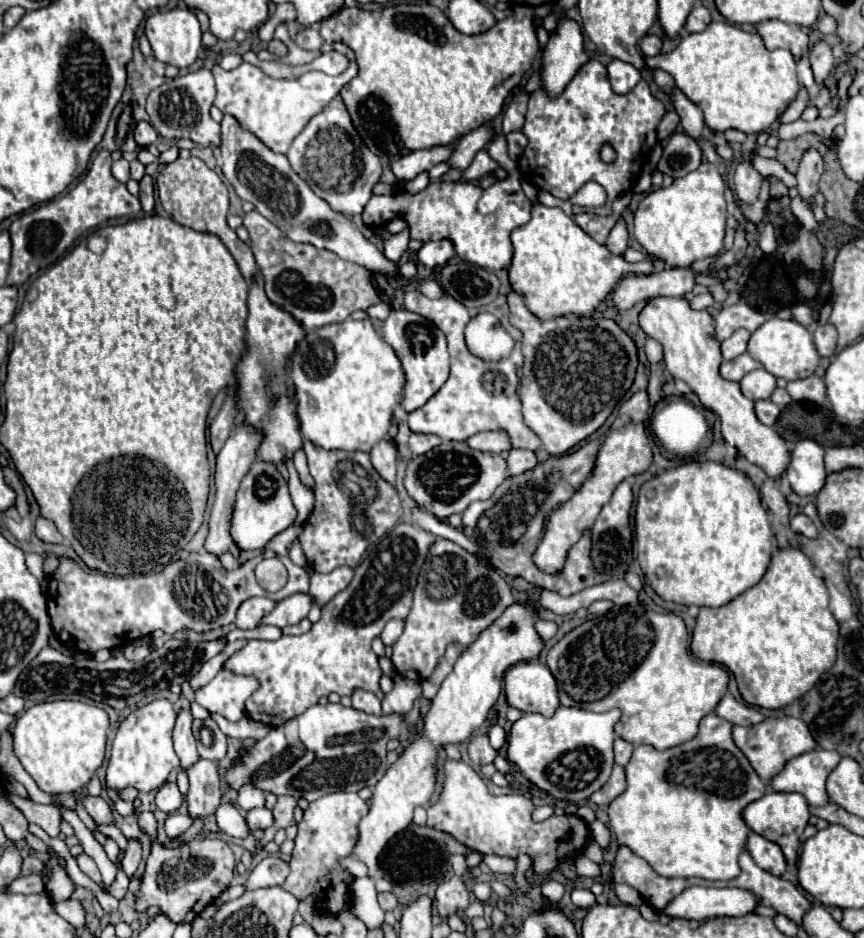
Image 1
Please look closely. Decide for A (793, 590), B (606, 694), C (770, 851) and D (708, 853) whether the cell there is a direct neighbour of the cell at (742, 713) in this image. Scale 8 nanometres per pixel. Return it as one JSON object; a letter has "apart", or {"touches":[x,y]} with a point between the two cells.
{"A":{"touches":[750,704]},"B":{"touches":[719,701]},"C":"apart","D":{"touches":[723,718]}}

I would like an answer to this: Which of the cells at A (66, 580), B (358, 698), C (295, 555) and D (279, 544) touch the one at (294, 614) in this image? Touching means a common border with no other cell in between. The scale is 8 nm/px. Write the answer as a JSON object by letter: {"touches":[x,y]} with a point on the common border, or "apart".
{"A":{"touches":[292,594]},"B":"apart","C":"apart","D":"apart"}

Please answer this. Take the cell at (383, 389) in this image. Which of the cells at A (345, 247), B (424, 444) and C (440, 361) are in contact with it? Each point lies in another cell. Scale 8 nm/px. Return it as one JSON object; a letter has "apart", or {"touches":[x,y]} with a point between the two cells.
{"A":"apart","B":"apart","C":{"touches":[398,360]}}

